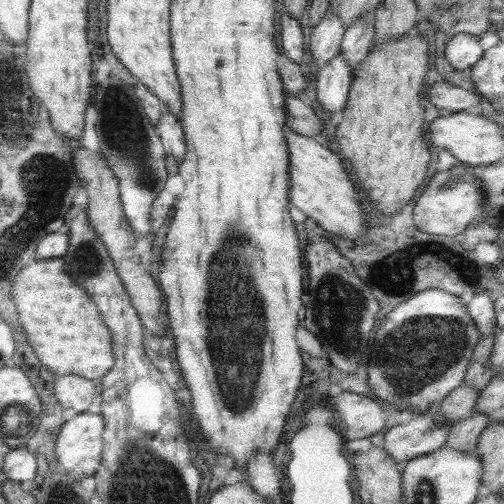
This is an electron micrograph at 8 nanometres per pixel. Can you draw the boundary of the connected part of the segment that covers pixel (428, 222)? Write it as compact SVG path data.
M457 164L447 172L429 172L423 187L412 208L413 224L419 232L456 238L467 250L473 249L478 242L491 242L496 237L495 227L477 220L484 200L480 182L467 172L467 168Z

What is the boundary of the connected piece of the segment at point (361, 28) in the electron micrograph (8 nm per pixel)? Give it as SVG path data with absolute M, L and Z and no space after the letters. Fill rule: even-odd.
M371 12L360 16L347 26L340 40L339 52L351 71L368 55L372 48L374 30Z

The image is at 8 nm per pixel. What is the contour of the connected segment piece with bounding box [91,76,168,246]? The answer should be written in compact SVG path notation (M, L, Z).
M109 76L105 82L97 82L95 85L95 97L91 106L97 112L94 129L99 138L99 153L105 161L107 168L113 173L118 182L119 202L132 230L143 234L149 246L153 240L153 233L149 230L149 207L155 195L164 187L168 177L165 168L165 152L156 128L147 120L144 111L141 109L138 98L133 94L131 86Z

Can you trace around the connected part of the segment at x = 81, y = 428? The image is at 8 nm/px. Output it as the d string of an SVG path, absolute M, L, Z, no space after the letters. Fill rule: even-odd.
M83 411L65 421L58 430L55 440L55 460L61 473L71 480L94 476L103 454L103 419L100 413Z

